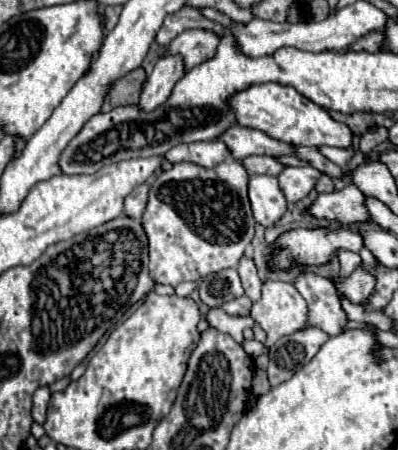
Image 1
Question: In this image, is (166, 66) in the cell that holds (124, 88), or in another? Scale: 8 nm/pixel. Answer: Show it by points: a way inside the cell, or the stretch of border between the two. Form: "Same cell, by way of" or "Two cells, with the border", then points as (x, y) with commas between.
Two cells, with the border (139, 104), (140, 96), (148, 77)

